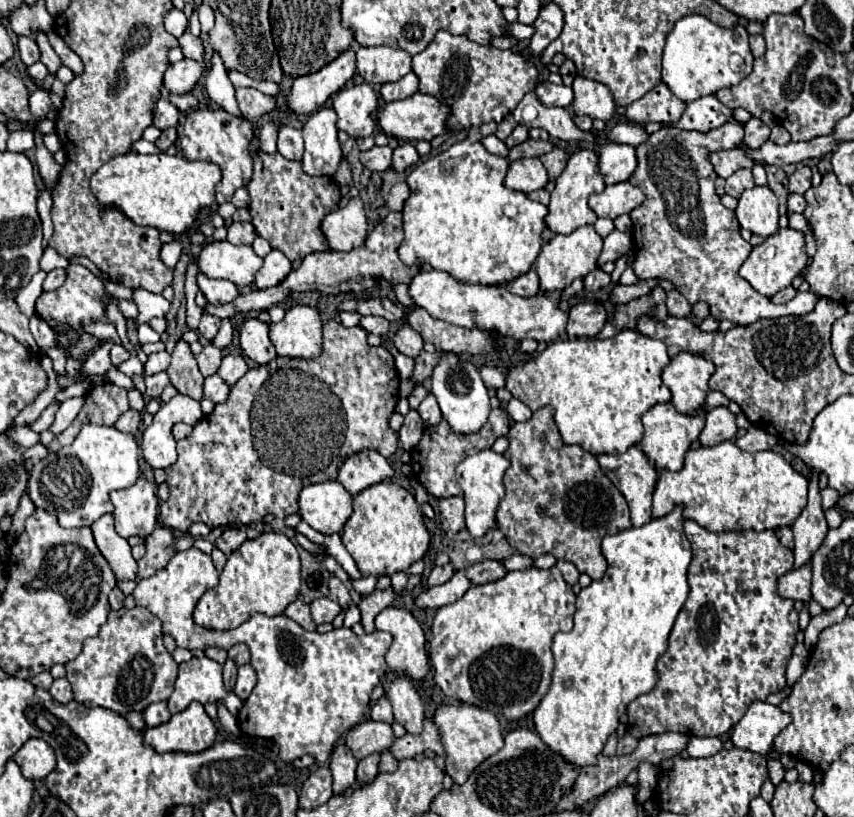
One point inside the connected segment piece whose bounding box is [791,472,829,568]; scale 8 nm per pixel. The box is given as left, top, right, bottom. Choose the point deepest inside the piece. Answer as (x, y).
(810, 529)

